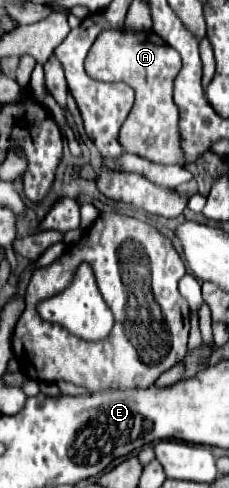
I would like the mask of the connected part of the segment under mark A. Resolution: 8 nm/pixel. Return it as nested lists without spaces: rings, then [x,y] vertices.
[[[102,31],[86,57],[86,71],[92,79],[122,81],[136,91],[136,101],[120,127],[120,143],[126,153],[160,165],[182,165],[182,147],[178,147],[178,107],[172,97],[172,85],[181,70],[179,53],[162,43],[152,31]]]

